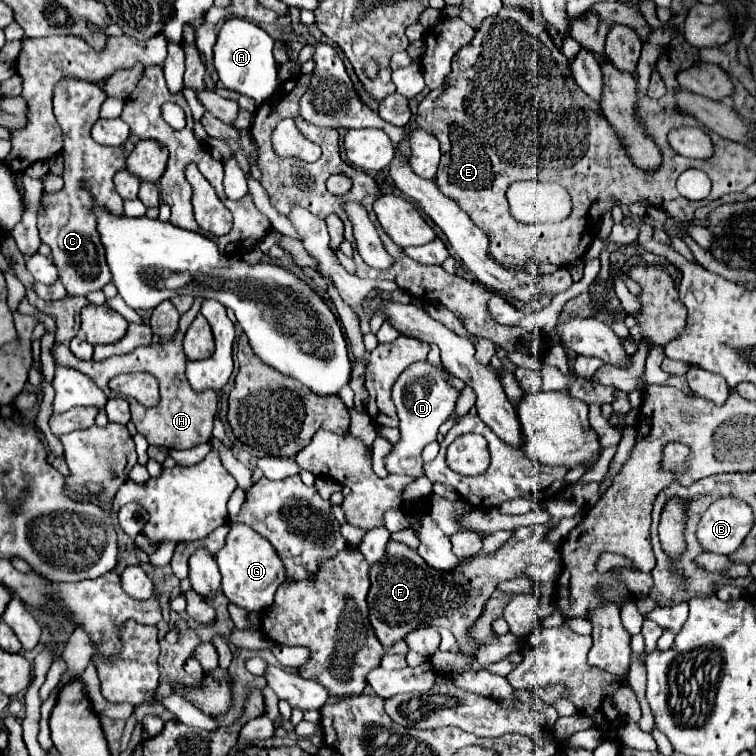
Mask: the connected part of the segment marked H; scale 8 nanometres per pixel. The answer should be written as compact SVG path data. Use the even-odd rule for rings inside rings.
M198 297L194 301L192 309L186 315L182 315L180 331L174 335L174 339L170 339L166 343L158 343L158 345L152 343L148 346L140 346L131 353L110 357L110 359L104 359L100 363L96 363L96 361L80 361L70 353L68 345L54 343L52 345L52 355L54 355L56 367L72 367L72 369L88 375L108 397L122 397L122 395L118 395L118 393L108 389L108 381L114 375L136 373L136 371L146 371L146 373L154 375L158 379L158 383L160 383L160 401L156 407L144 407L136 399L128 399L130 401L130 411L132 411L132 423L136 425L138 433L144 435L150 445L158 445L158 447L166 447L166 449L190 449L190 447L196 447L200 443L206 443L206 441L212 439L214 417L216 417L216 411L218 411L218 395L214 391L210 391L210 389L202 391L202 393L192 391L192 387L190 387L190 383L186 381L186 375L184 375L186 355L182 351L182 337L184 337L188 325L198 315L200 303L202 303L202 299Z

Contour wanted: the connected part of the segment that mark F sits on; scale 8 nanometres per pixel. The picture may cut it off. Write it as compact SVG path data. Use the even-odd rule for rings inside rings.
M534 525L520 527L514 531L514 537L494 555L480 555L468 559L460 565L458 573L442 573L438 569L428 567L416 551L404 551L402 543L390 541L386 549L386 557L370 567L370 591L368 591L368 607L370 607L370 625L374 627L376 639L384 647L392 647L396 641L404 639L410 631L426 625L446 627L454 633L458 641L458 651L468 657L476 655L474 641L470 641L470 629L476 619L482 615L482 609L490 595L494 593L498 581L528 577L524 569L528 567L528 557L532 545L546 537L550 525Z

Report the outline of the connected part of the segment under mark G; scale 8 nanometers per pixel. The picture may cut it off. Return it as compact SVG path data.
M230 525L226 545L218 551L216 559L222 573L222 591L230 603L254 613L270 609L276 589L286 581L286 569L266 537L262 537L248 525Z

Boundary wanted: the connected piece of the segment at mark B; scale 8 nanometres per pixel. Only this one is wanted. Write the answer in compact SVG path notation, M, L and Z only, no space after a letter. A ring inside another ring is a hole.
M724 497L706 509L698 523L696 537L704 551L732 555L752 527L754 515L750 505L734 497Z

